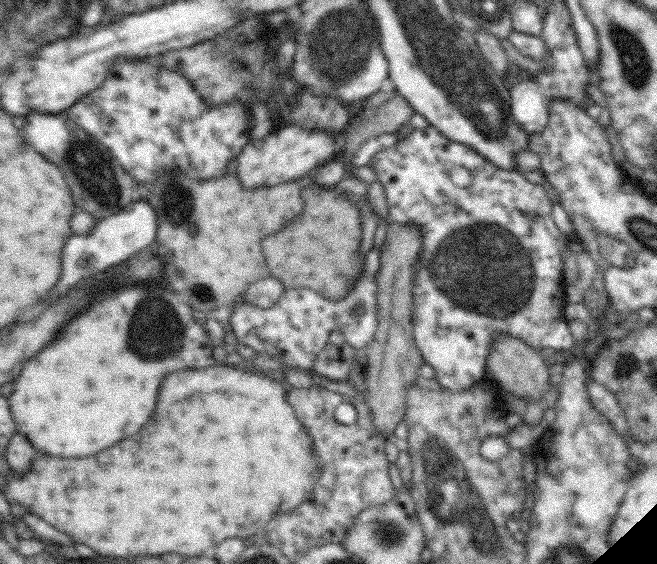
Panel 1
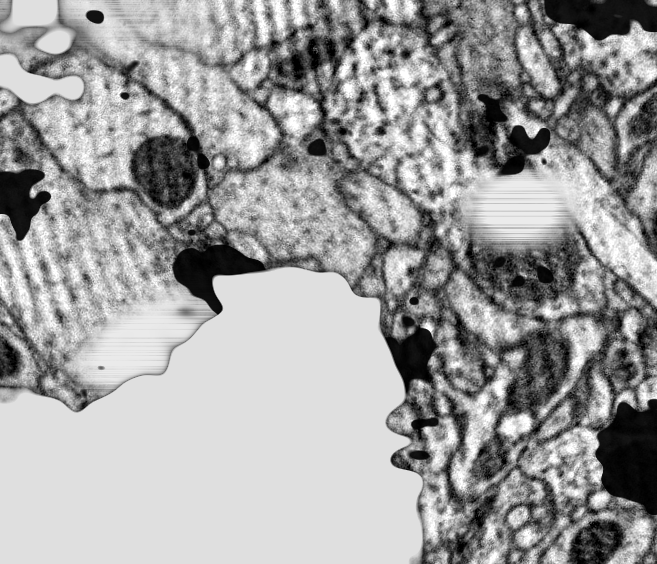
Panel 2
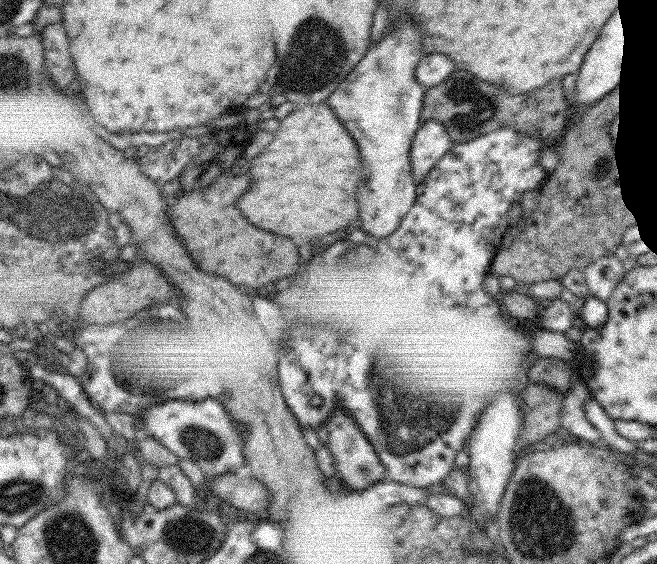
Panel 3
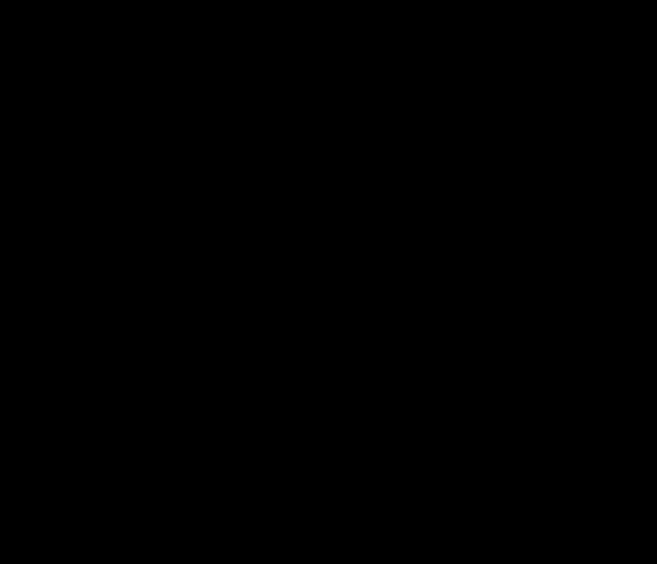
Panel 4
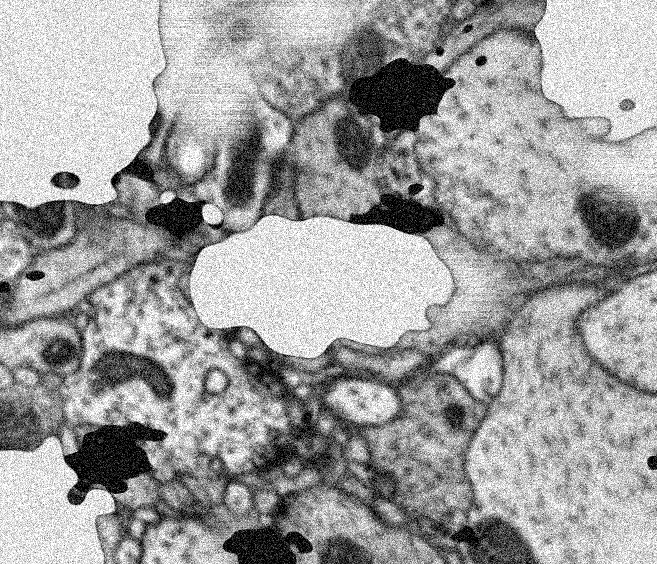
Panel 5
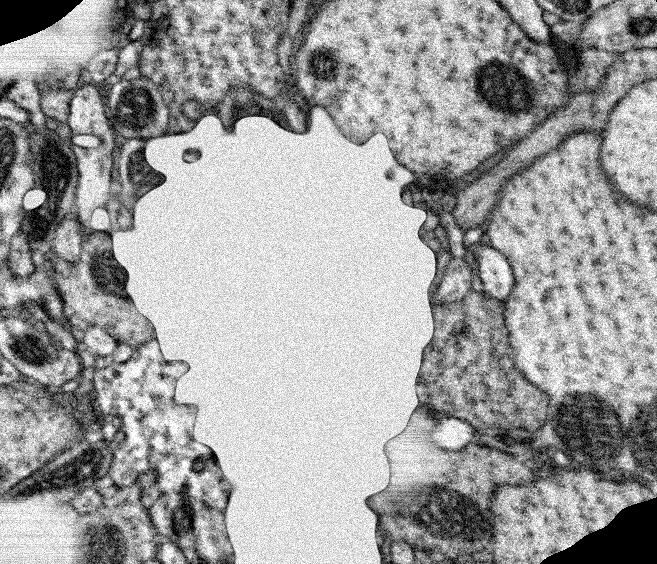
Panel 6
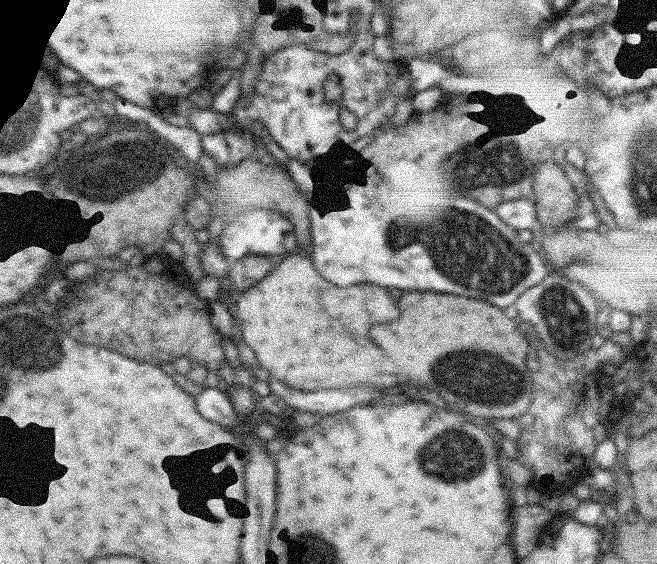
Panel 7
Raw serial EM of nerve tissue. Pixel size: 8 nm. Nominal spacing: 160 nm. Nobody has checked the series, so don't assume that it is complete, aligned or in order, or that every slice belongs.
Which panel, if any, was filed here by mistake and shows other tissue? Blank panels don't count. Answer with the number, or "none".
none

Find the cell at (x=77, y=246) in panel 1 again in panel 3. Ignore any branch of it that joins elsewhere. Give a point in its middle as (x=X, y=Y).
(x=432, y=142)

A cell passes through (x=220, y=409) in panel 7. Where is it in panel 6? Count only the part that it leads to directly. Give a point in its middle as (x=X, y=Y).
(x=494, y=272)

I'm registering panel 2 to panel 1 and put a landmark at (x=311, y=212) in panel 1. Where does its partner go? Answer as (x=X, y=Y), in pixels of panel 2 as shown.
(x=364, y=287)

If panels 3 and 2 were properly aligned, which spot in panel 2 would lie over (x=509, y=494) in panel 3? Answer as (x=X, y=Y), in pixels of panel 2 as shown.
(x=655, y=242)

